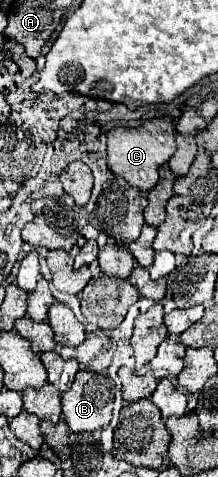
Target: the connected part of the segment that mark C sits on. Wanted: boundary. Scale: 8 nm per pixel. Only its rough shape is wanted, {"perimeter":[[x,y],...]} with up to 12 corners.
{"perimeter":[[172,117],[108,133],[108,169],[150,191],[176,151]]}

